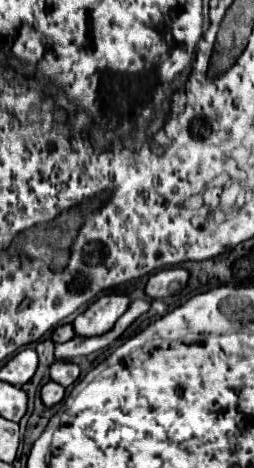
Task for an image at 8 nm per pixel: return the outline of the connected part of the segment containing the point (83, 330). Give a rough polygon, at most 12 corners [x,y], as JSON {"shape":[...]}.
{"shape":[[107,294],[73,322],[79,336],[113,328],[129,298]]}

